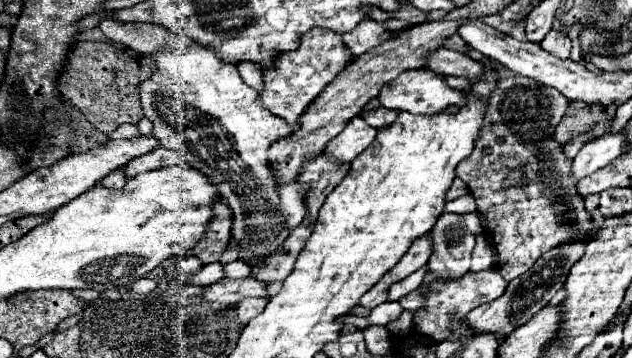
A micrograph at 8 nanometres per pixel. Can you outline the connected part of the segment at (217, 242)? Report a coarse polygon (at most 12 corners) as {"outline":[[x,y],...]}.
{"outline":[[218,200],[208,238],[192,248],[202,266],[228,248],[232,212]]}

